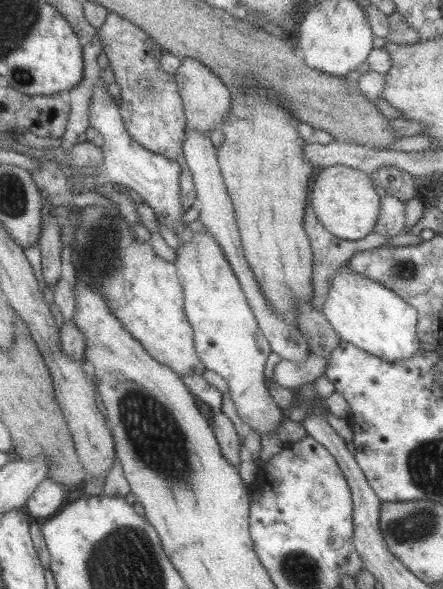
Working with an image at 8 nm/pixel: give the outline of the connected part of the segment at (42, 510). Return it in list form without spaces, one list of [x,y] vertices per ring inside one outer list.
[[[44,478],[37,484],[29,501],[25,503],[26,512],[33,520],[54,515],[64,500],[64,489],[54,481]]]

